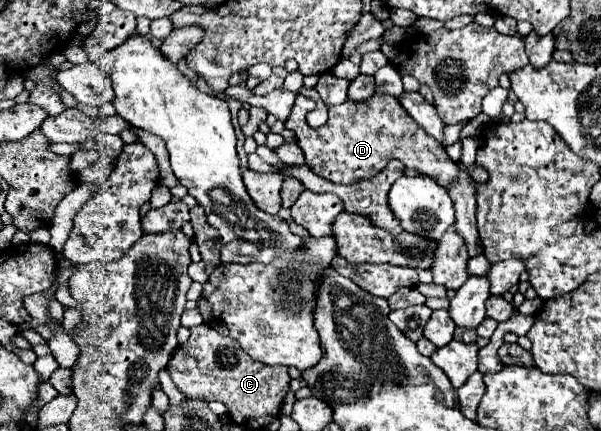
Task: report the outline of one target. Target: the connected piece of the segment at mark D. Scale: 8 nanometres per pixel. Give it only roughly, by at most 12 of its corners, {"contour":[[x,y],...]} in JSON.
{"contour":[[298,94],[286,128],[334,184],[392,158],[458,182],[460,164],[388,94],[330,106],[310,128]]}

